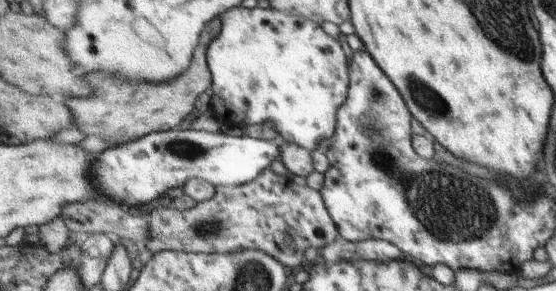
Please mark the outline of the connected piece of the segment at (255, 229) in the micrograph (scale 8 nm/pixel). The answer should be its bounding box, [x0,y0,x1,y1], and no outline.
[145,167,337,268]

